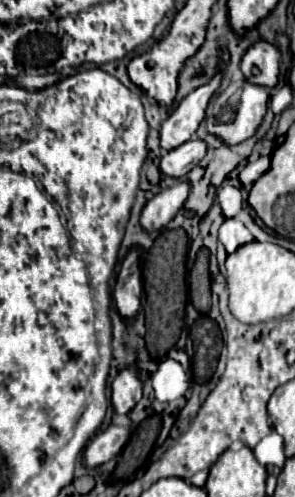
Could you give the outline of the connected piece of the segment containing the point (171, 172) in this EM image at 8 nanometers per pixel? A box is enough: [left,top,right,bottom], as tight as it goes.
[159,139,207,177]

